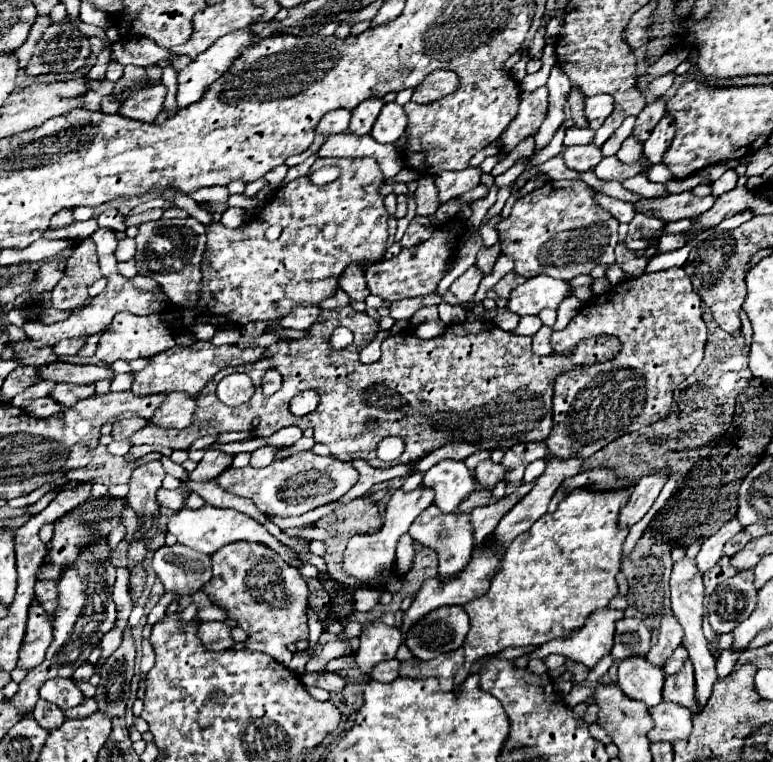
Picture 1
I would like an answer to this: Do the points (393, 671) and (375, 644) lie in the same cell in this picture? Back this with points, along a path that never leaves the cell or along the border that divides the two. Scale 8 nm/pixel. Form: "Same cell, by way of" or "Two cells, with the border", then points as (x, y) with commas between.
Two cells, with the border (368, 676), (376, 665), (380, 664), (381, 662), (395, 658)

